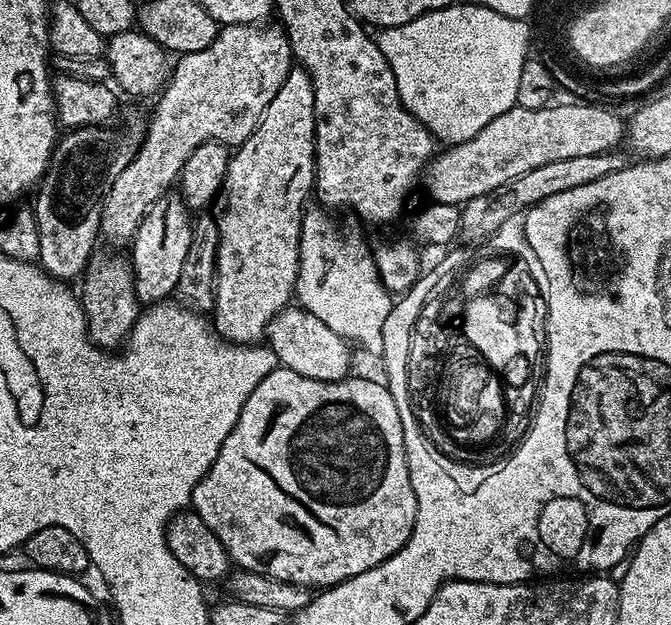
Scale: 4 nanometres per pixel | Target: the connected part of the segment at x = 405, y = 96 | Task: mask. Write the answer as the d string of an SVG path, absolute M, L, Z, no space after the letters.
M458 2L454 6L446 6L445 8L422 14L402 26L383 29L379 33L378 43L382 54L386 54L386 62L390 62L390 70L394 70L394 78L398 82L400 101L404 103L406 110L410 114L414 114L414 118L418 118L418 122L422 122L422 126L430 129L441 145L451 146L474 138L474 134L478 134L478 130L490 126L490 122L494 122L494 118L498 118L498 114L506 114L506 110L516 107L518 81L520 81L522 75L522 66L530 57L530 51L528 51L528 28L526 25L527 23L524 20L506 18L506 14L498 14L498 10L490 10L486 6L474 6L470 2Z

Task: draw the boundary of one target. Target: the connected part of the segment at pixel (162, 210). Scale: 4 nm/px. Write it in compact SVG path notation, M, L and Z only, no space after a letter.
M176 194L160 196L146 214L146 218L142 218L130 241L132 277L141 305L151 306L167 301L175 293L178 278L182 274L182 265L185 264L186 254L190 250L193 223L189 208Z

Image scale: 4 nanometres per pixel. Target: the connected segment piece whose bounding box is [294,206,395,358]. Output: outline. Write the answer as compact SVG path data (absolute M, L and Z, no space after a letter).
M309 207L303 218L299 234L299 274L296 279L295 299L299 307L304 308L314 318L338 333L345 340L362 346L372 358L378 358L382 352L382 325L393 308L395 301L385 284L381 281L375 257L358 232L344 233L340 230L329 211L321 207Z

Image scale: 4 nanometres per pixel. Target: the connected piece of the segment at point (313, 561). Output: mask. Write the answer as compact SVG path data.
M277 366L273 372L266 374L266 378L262 378L262 382L258 382L258 386L254 386L254 394L246 398L246 406L242 406L242 414L238 414L234 430L226 434L226 442L222 442L222 450L218 450L218 458L214 458L214 466L210 466L198 486L194 486L190 501L202 522L214 530L218 542L222 542L228 552L229 561L237 569L266 574L270 578L294 582L313 590L323 590L378 567L383 560L406 546L414 530L418 498L414 498L414 486L410 486L410 470L406 466L406 446L402 438L402 418L398 418L398 410L394 406L394 398L390 398L387 384L376 380L363 380L352 374L343 380L322 382Z

